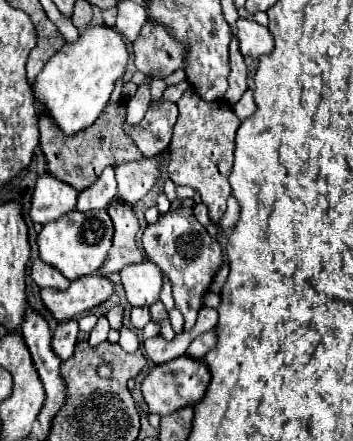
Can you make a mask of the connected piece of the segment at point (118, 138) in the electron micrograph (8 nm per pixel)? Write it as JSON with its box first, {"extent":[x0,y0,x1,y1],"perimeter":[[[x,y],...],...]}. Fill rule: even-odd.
{"extent":[38,103,143,191],"perimeter":[[[124,103],[108,105],[104,109],[104,113],[100,115],[98,123],[80,131],[80,135],[60,135],[60,127],[56,127],[56,123],[52,123],[52,119],[48,119],[48,115],[40,115],[40,121],[38,121],[40,149],[46,155],[48,171],[54,177],[58,177],[60,181],[82,191],[82,189],[90,187],[108,165],[120,165],[120,163],[141,159],[143,155],[140,150],[122,131],[122,123],[124,123]]]}

